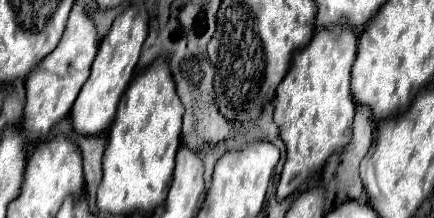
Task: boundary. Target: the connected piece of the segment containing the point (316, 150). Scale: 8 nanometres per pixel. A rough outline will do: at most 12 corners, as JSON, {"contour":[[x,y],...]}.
{"contour":[[318,30],[276,90],[278,200],[352,138],[358,36]]}

